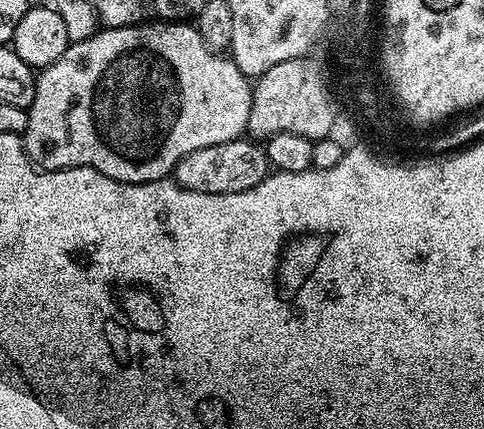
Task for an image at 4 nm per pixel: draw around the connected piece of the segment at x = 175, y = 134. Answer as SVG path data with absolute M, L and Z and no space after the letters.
M149 22L131 28L104 28L97 30L88 40L69 43L68 48L48 68L39 69L34 90L34 102L28 107L28 130L26 151L29 160L37 168L46 172L56 172L60 168L97 168L102 174L127 184L145 184L163 180L175 173L178 162L194 150L206 146L218 146L222 142L239 140L245 135L250 110L252 109L252 90L254 84L249 77L227 55L213 50L202 38L202 34L192 22Z

